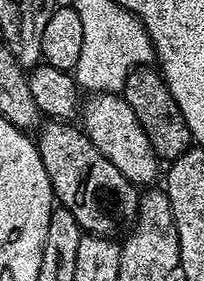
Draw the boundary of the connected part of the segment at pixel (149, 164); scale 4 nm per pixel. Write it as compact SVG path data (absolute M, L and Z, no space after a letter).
M96 93L89 99L92 100L89 103L87 100L82 107L82 130L94 145L94 149L98 149L98 153L102 153L102 157L106 157L106 161L110 161L110 165L114 165L114 169L118 169L118 173L122 173L122 177L126 177L132 183L155 184L152 182L155 181L156 174L159 171L161 174L162 171L161 160L156 158L142 125L138 125L138 117L134 117L134 109L130 109L123 94Z

